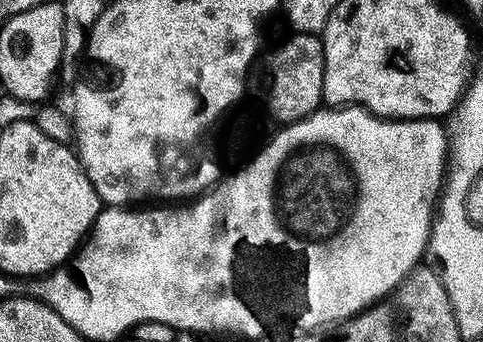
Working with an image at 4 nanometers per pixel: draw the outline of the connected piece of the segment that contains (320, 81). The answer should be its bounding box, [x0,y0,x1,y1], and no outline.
[256,33,326,126]

